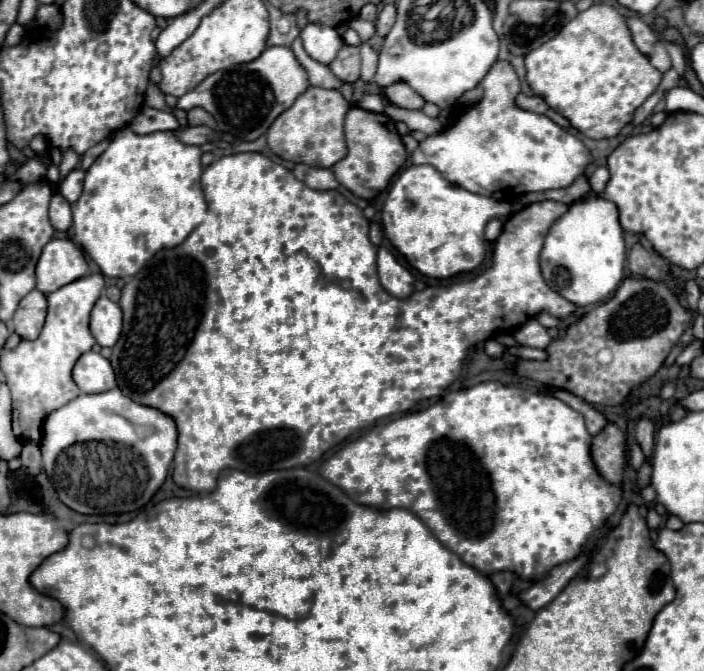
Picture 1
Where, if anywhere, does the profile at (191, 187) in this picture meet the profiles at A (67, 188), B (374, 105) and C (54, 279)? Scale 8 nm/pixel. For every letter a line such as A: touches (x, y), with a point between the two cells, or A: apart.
A: touches (82, 188)
B: apart
C: touches (81, 249)

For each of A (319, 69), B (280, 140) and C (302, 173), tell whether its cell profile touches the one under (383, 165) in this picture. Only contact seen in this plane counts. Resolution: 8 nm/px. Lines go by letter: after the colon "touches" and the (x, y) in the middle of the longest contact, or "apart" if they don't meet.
A: apart
B: touches (344, 136)
C: touches (336, 178)

